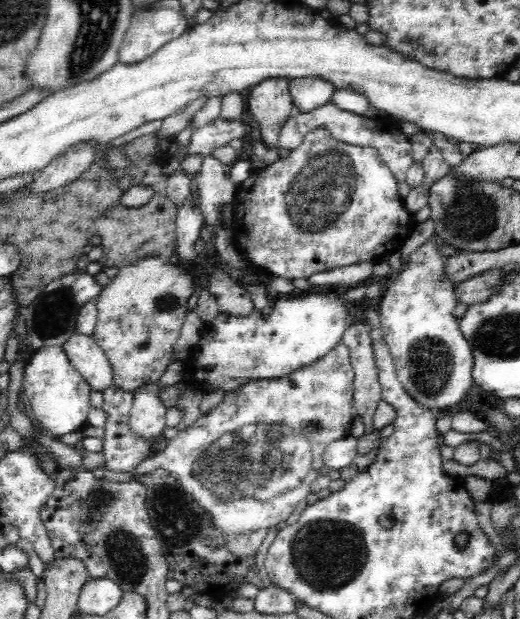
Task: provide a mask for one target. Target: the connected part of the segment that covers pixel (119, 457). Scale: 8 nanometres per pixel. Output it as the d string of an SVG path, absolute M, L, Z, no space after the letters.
M113 386L105 389L102 392L102 397L103 403L101 403L101 408L106 416L105 426L103 427L102 455L104 456L106 469L115 471L115 473L117 471L119 473L132 473L137 466L149 459L149 454L152 451L150 441L144 437L136 436L130 428L129 414L133 393Z

